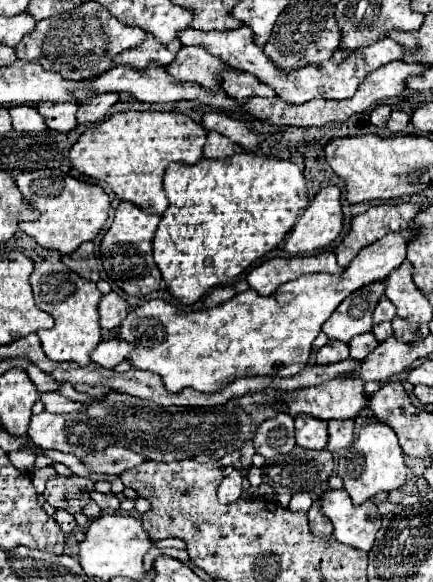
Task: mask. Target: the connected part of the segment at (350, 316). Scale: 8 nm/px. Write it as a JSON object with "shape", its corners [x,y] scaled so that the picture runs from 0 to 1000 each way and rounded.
{"shape":[[[878,481],[836,491],[831,498],[794,512],[776,536],[767,536],[767,543],[744,560],[758,581],[808,588],[818,577],[859,567],[859,536],[873,515],[887,509],[887,495],[891,485]]]}

